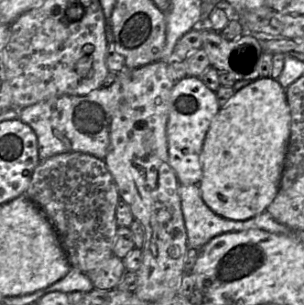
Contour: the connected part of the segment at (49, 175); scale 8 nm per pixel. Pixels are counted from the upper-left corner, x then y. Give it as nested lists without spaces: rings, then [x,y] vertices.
[[[72,152],[72,153],[58,154],[46,160],[40,161],[38,166],[33,172],[30,185],[27,189],[25,196],[29,198],[37,206],[39,206],[44,211],[50,222],[52,223],[60,239],[61,245],[66,253],[66,256],[68,258],[71,267],[74,267],[81,272],[87,273],[88,271],[93,270],[99,264],[103,263],[113,255],[113,246],[118,228],[118,225],[116,223],[116,207],[120,200],[120,196],[118,193],[116,183],[113,179],[113,176],[108,170],[104,160],[92,156],[90,154],[81,152]]]

